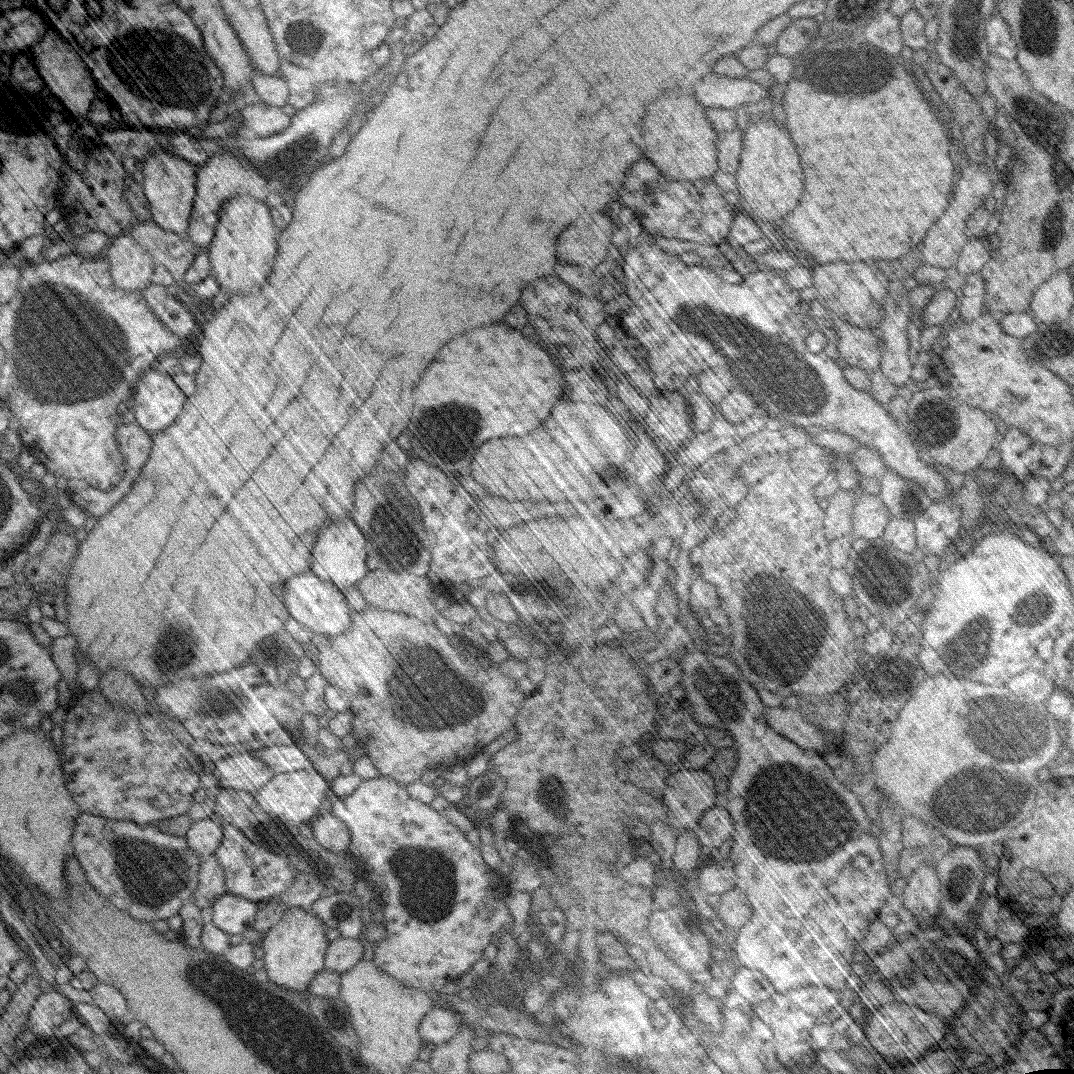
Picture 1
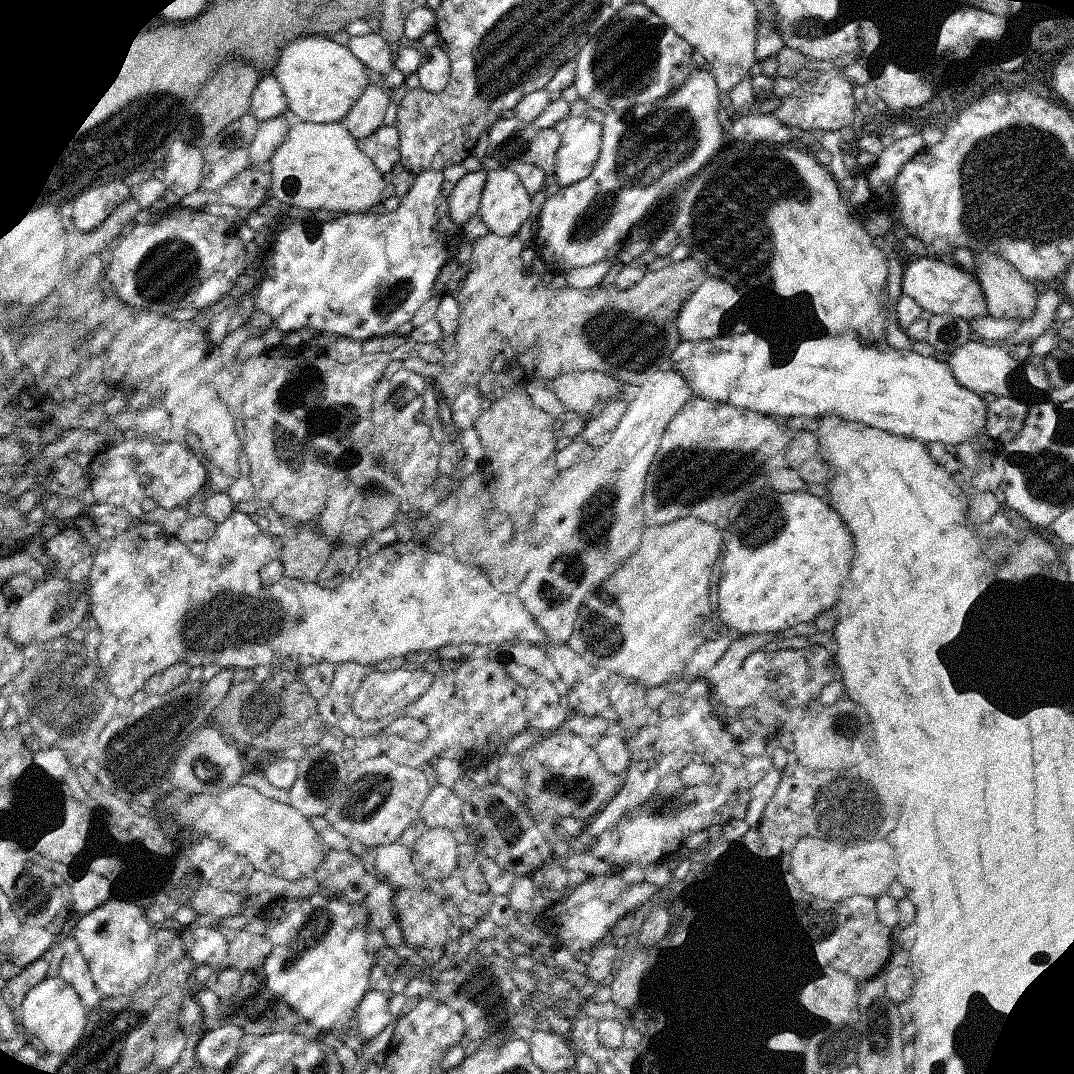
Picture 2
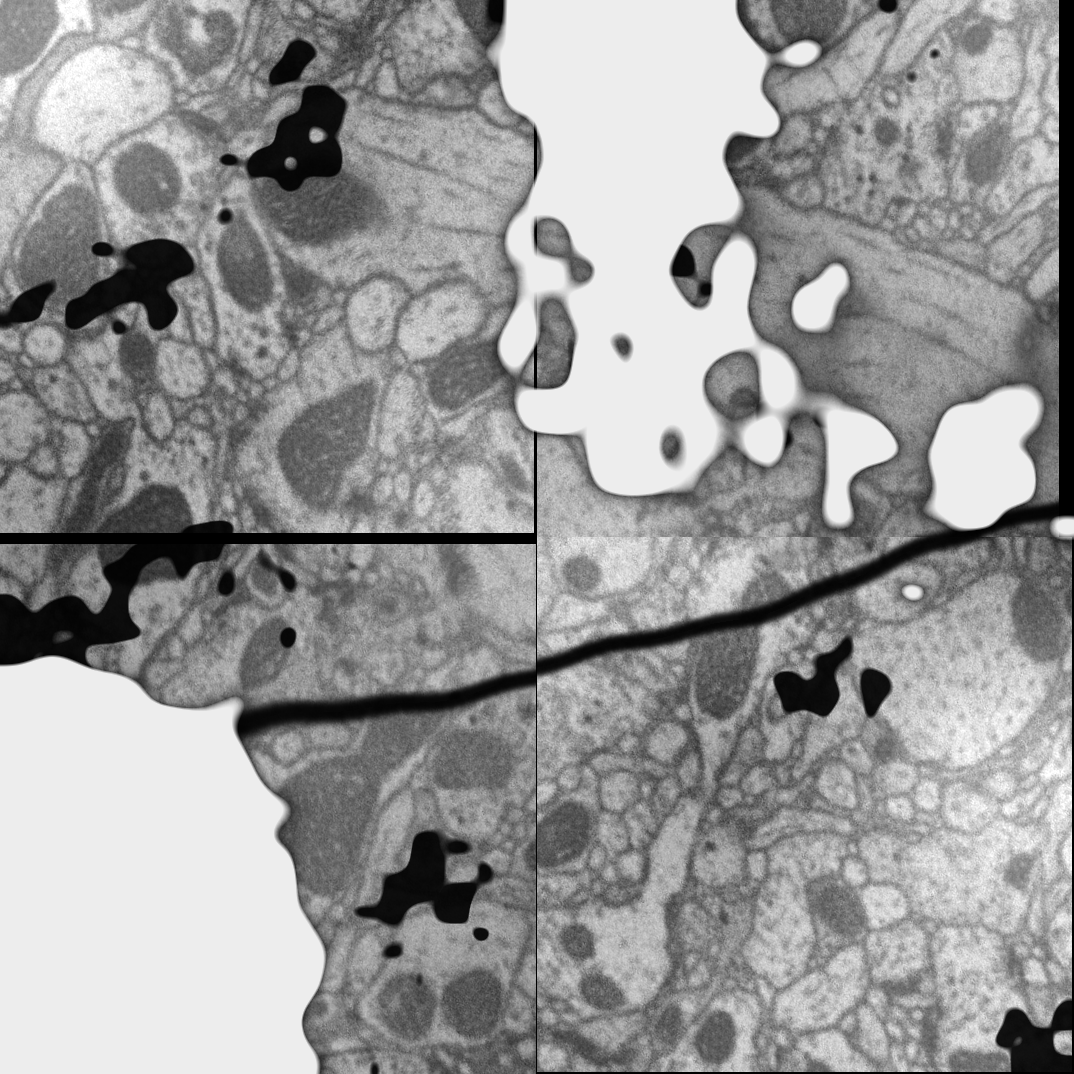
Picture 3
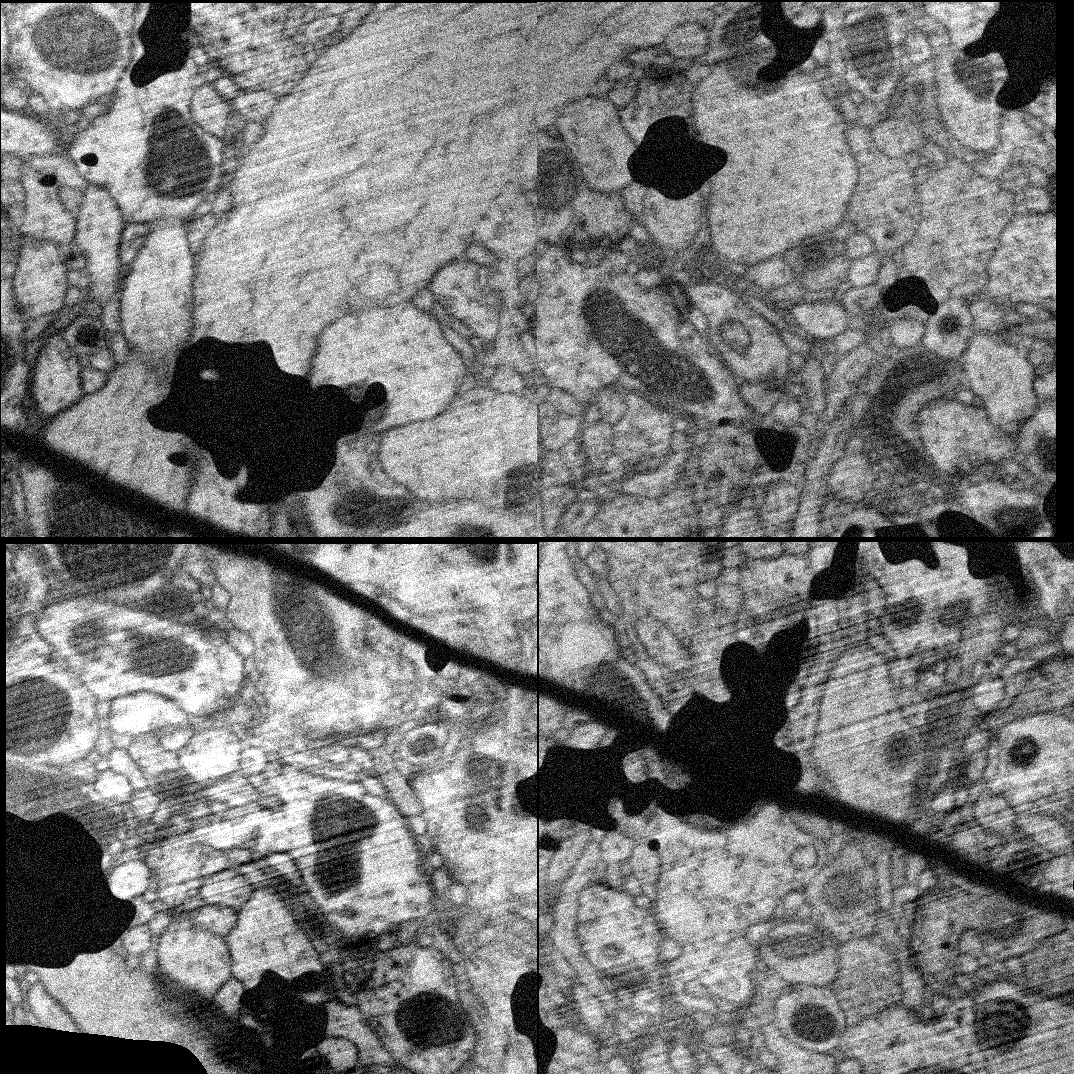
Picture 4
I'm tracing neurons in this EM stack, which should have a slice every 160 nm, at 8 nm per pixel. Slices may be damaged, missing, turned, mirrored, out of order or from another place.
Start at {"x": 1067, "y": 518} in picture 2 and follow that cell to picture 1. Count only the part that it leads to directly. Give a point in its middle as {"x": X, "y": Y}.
{"x": 258, "y": 120}

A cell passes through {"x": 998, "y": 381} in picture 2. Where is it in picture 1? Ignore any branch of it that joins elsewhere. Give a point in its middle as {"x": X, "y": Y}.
{"x": 169, "y": 182}

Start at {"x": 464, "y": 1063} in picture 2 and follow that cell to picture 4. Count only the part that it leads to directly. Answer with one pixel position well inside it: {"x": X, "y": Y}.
{"x": 950, "y": 332}

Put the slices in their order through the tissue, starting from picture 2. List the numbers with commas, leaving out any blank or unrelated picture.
2, 4, 3, 1

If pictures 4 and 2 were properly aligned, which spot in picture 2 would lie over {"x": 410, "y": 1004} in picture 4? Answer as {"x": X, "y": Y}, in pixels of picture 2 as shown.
{"x": 189, "y": 261}

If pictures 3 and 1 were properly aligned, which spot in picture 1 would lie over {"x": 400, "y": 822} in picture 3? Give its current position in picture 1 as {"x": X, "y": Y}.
{"x": 815, "y": 736}

